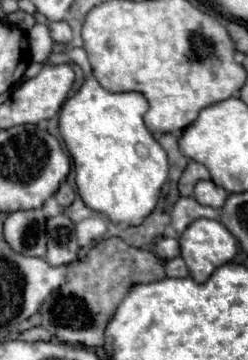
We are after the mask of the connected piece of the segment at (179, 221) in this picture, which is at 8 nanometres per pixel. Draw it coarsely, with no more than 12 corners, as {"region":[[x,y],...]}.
{"region":[[179,197],[171,225],[181,235],[199,217],[219,219],[219,211]]}

